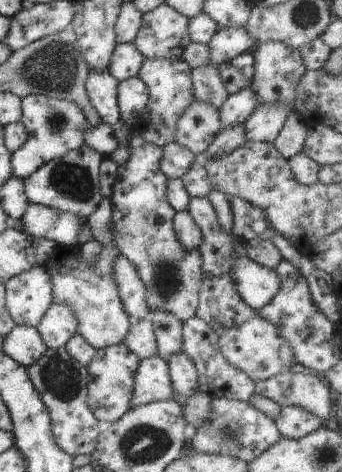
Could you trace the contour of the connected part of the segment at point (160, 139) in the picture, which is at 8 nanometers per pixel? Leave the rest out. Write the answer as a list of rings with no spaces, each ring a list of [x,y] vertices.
[[[144,58],[139,68],[139,79],[148,91],[148,98],[144,110],[136,119],[135,126],[140,129],[141,137],[156,146],[164,146],[174,141],[174,131],[177,120],[194,100],[190,80],[190,67],[181,59],[171,60]]]

